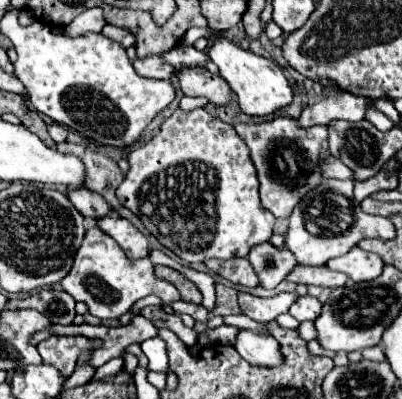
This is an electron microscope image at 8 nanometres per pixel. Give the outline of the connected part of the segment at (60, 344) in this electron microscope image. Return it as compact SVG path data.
M49 336L37 344L37 350L45 364L55 366L65 376L73 374L77 356L89 348L89 338L85 336Z

